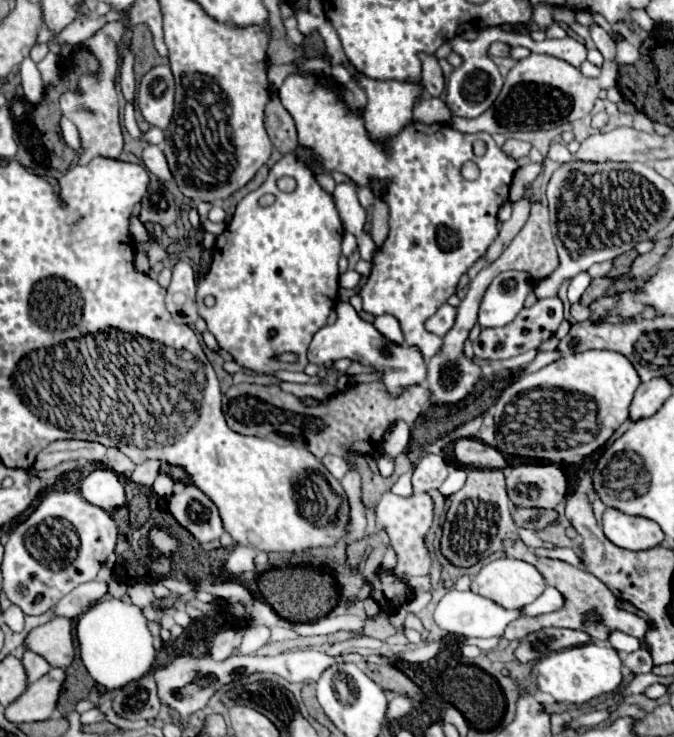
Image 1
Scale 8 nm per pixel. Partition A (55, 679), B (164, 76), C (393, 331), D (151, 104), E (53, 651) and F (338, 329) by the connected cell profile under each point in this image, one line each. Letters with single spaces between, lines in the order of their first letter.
A
B D
C
E
F

